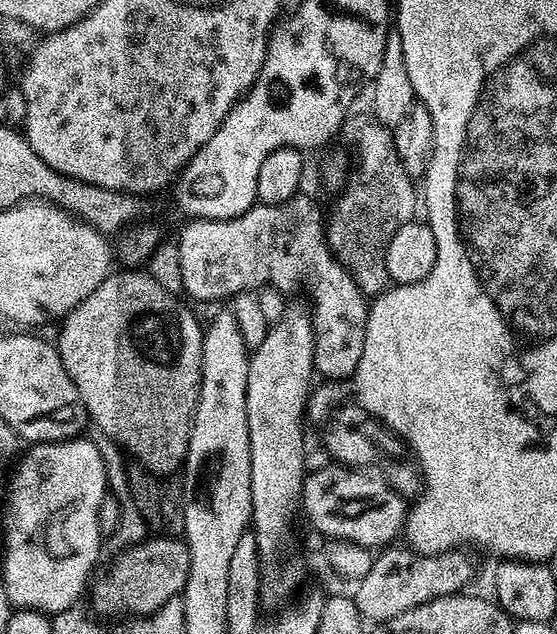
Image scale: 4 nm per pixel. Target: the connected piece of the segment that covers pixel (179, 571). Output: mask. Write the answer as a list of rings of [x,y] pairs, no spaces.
[[[155,534],[122,549],[104,576],[96,575],[89,588],[91,608],[99,618],[142,618],[152,616],[165,602],[180,595],[189,578],[189,550],[182,539]]]

